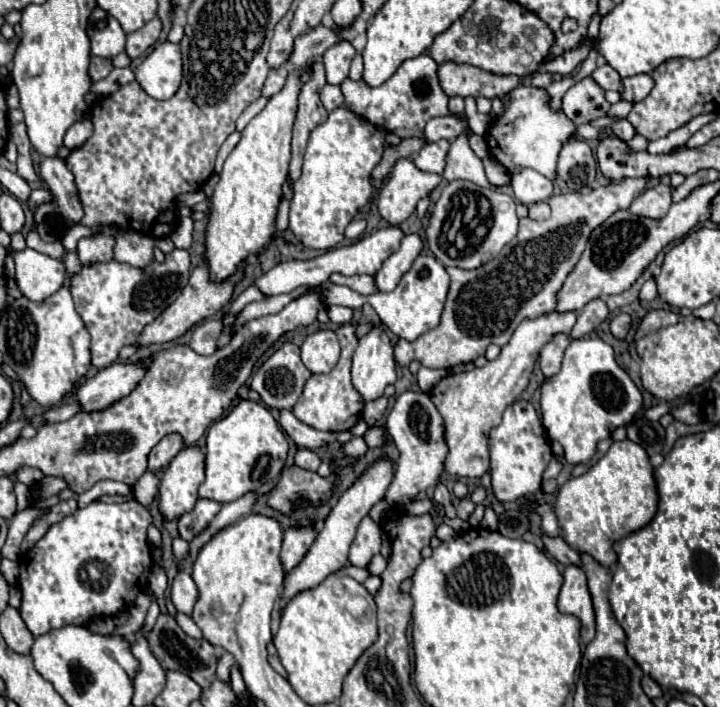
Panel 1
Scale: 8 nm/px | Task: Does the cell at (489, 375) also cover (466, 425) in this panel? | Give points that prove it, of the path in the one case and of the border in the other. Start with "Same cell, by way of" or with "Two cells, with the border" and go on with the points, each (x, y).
Same cell, by way of (484, 402)

